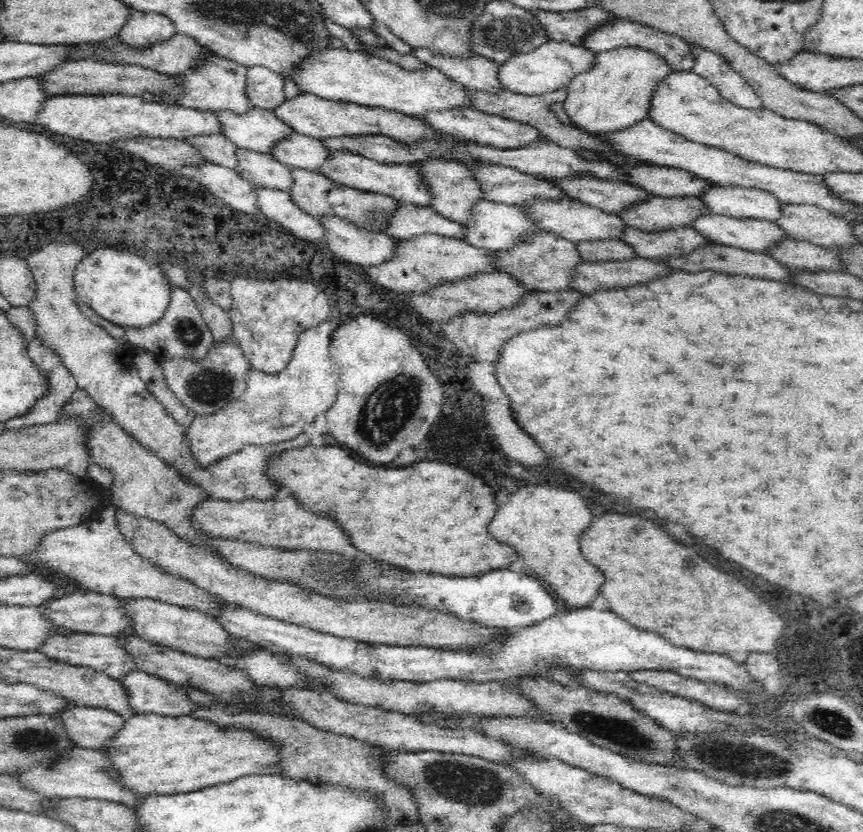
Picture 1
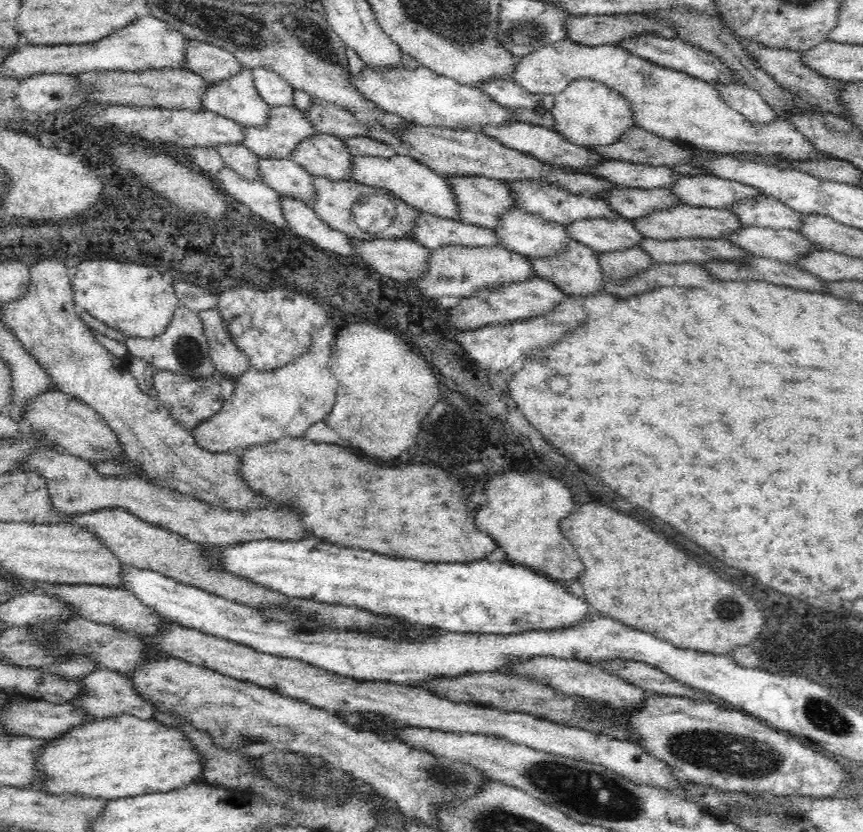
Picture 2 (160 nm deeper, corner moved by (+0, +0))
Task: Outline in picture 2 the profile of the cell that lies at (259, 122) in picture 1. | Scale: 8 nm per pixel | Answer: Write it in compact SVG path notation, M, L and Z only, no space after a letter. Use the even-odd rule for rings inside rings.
M295 105L270 107L265 123L260 126L243 125L243 145L258 157L288 159L293 148L306 137L317 134L303 118L303 113Z

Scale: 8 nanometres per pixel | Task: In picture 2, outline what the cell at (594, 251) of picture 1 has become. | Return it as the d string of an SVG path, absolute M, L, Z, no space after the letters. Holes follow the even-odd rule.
M639 245L624 247L622 250L596 252L596 258L605 278L610 277L614 281L627 279L652 264L651 258Z

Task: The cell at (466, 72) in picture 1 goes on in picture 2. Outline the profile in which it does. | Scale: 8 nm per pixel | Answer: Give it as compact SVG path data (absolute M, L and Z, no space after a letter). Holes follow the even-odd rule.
M494 77L481 82L477 86L484 94L487 94L494 102L508 107L535 107L542 103L544 95L530 94L525 92L521 86L515 84L506 77Z

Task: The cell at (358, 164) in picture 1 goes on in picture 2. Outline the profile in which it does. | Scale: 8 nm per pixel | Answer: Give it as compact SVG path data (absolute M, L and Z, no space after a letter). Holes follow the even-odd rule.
M398 154L392 158L353 156L349 167L352 169L352 174L349 174L348 179L354 182L384 188L419 211L458 220L455 200L453 200L453 194L444 177L438 175L434 170L428 169L428 166L424 166L415 158Z

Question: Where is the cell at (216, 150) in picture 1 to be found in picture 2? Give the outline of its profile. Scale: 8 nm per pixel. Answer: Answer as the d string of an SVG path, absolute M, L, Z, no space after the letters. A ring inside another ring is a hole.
M243 143L219 144L215 146L215 149L225 166L234 170L238 176L248 180L259 180L256 166L258 156L250 152Z

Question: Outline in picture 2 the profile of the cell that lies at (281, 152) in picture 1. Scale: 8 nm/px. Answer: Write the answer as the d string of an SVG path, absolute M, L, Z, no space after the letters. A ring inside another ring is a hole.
M320 133L300 141L289 154L289 159L310 175L334 180L349 178L352 157L344 140Z

